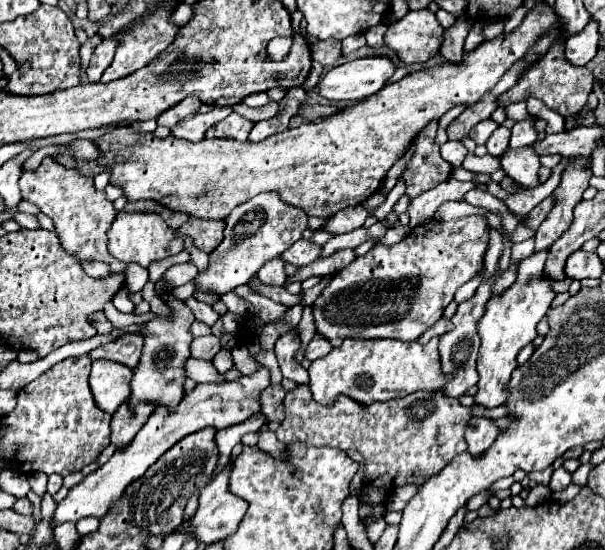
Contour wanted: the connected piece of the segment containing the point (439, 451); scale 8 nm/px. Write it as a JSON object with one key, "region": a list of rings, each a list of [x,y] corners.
{"region":[[[297,385],[287,391],[283,407],[285,419],[277,429],[277,439],[285,445],[305,443],[359,451],[363,457],[363,487],[383,487],[393,493],[399,485],[425,483],[455,455],[467,451],[463,429],[471,413],[459,399],[445,397],[441,391],[417,391],[401,399],[371,405],[361,405],[339,395],[333,405],[321,405],[311,397],[307,385]]]}

